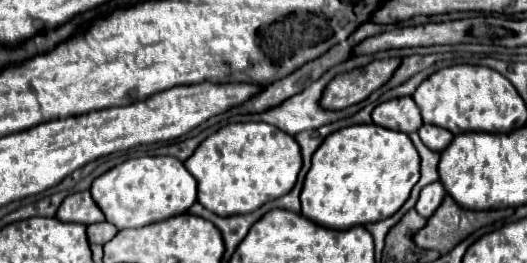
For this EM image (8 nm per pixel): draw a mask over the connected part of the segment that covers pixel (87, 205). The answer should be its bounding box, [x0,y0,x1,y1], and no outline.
[56,191,104,225]

